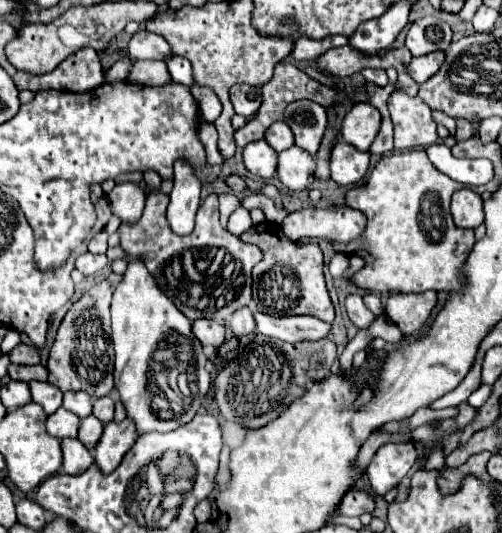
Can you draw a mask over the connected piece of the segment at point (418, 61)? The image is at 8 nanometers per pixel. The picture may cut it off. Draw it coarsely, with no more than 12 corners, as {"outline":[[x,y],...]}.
{"outline":[[446,54],[412,58],[408,72],[418,84],[440,70]]}

